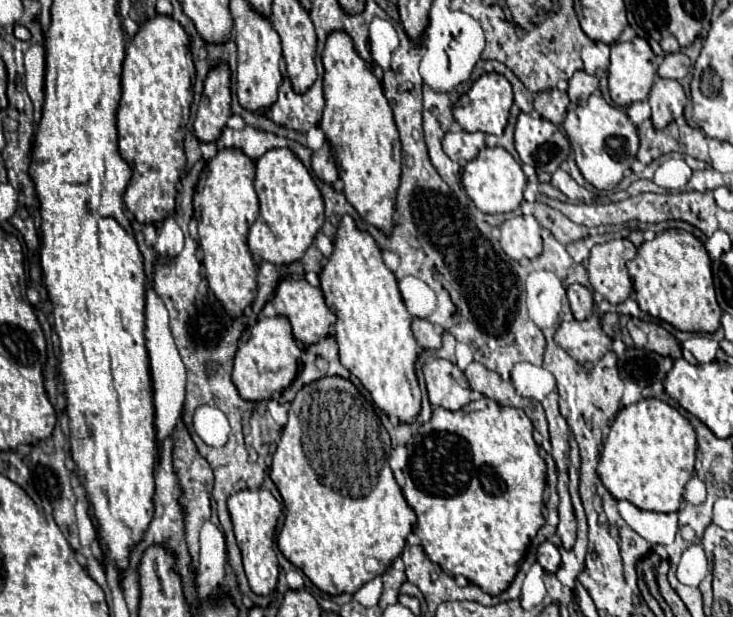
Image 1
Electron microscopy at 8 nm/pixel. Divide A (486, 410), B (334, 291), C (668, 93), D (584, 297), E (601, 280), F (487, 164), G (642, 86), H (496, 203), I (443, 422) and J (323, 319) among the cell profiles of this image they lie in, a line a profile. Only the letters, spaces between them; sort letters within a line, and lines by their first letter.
A I
B
C
D
E
F H
G
J

